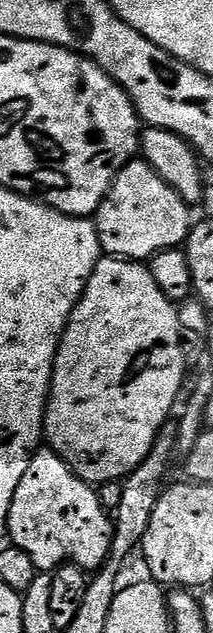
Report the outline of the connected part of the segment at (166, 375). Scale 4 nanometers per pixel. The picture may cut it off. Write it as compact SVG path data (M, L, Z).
M118 257L100 258L99 264L93 269L89 281L85 285L85 293L81 301L73 309L73 313L67 322L65 333L59 342L57 357L53 365L53 377L51 378L51 394L47 397L47 412L43 418L43 433L45 443L52 451L69 465L71 472L84 479L86 483L98 485L101 483L118 483L133 473L145 457L149 457L149 449L153 449L153 441L163 424L171 419L173 403L177 400L179 391L185 386L189 366L187 364L185 348L185 331L179 326L180 308L171 302L165 293L161 293L157 281L153 281L153 273L146 262L134 259L120 259Z

